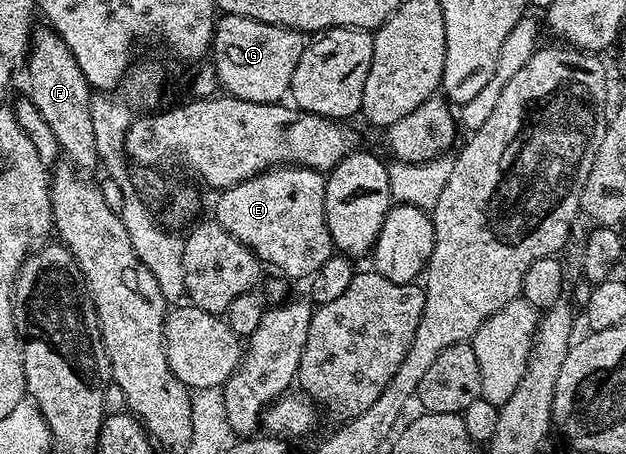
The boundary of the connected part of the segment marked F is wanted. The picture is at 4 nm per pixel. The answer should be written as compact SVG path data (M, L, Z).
M42 26L34 28L27 53L25 76L27 87L31 90L28 91L29 97L33 105L37 105L37 113L45 117L45 125L53 129L60 152L76 168L100 166L101 160L93 137L93 88L87 84L85 73L81 73L81 65L77 65L69 45L65 45L63 38L50 26Z

